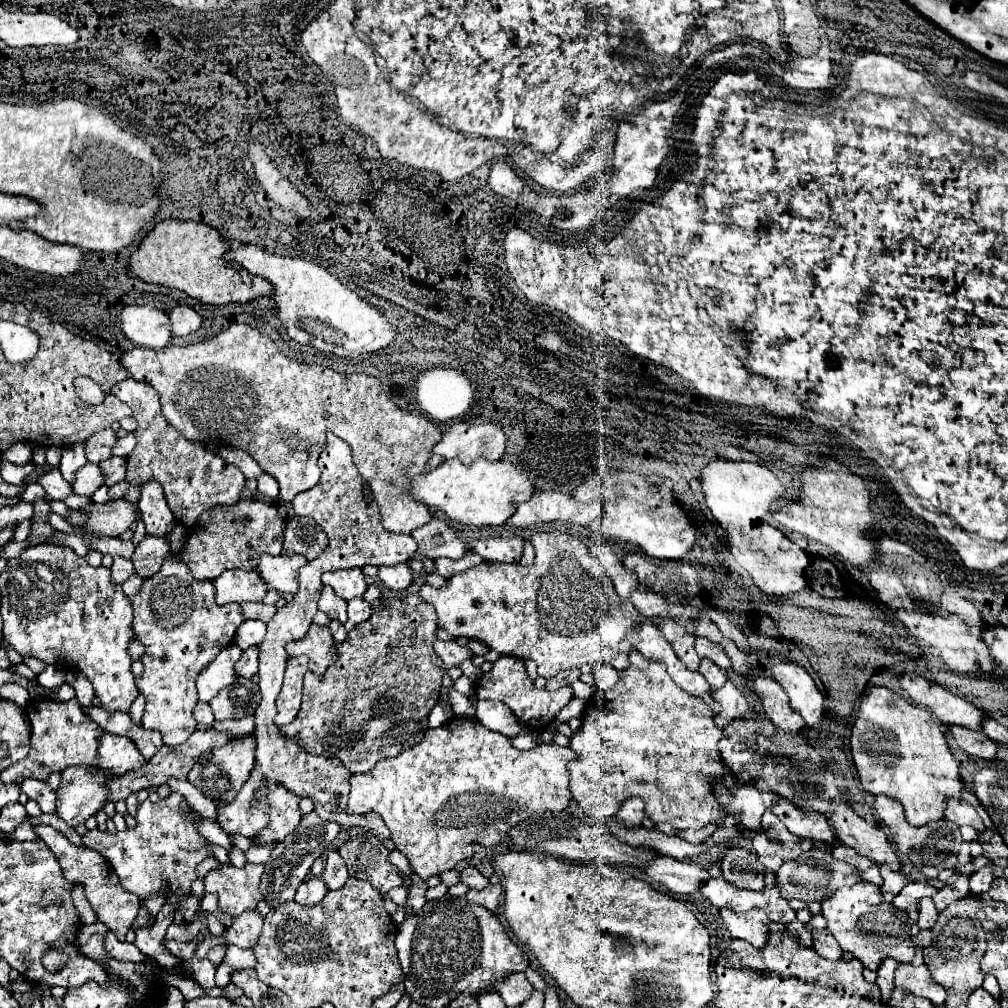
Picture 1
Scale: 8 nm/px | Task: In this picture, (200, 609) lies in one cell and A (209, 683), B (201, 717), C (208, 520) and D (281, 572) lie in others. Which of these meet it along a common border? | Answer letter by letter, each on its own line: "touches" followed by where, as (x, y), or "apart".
A: touches (206, 666)
B: touches (192, 713)
C: touches (193, 574)
D: apart

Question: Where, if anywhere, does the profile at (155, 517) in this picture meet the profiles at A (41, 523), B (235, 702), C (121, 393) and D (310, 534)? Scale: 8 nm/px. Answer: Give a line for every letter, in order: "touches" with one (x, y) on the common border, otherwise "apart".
A: apart
B: apart
C: touches (164, 496)
D: apart

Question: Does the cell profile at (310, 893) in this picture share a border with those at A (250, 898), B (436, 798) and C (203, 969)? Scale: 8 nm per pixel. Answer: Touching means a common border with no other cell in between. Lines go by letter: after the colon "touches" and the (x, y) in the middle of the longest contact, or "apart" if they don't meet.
A: apart
B: apart
C: apart

